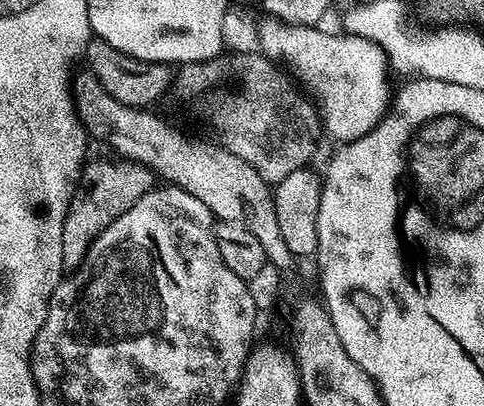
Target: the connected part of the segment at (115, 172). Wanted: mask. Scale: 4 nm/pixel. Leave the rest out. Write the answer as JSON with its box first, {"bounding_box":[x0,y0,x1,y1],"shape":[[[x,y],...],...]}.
{"bounding_box":[63,158,155,272],"shape":[[[101,158],[98,162],[93,160],[86,161],[79,179],[79,185],[76,187],[73,199],[69,202],[69,211],[63,220],[63,264],[65,270],[72,272],[81,265],[81,261],[87,256],[91,244],[99,235],[105,231],[109,225],[123,212],[127,212],[140,200],[145,194],[155,186],[155,175],[148,166],[142,162],[131,162],[128,160],[113,160],[117,162],[108,162],[107,159]]]}

